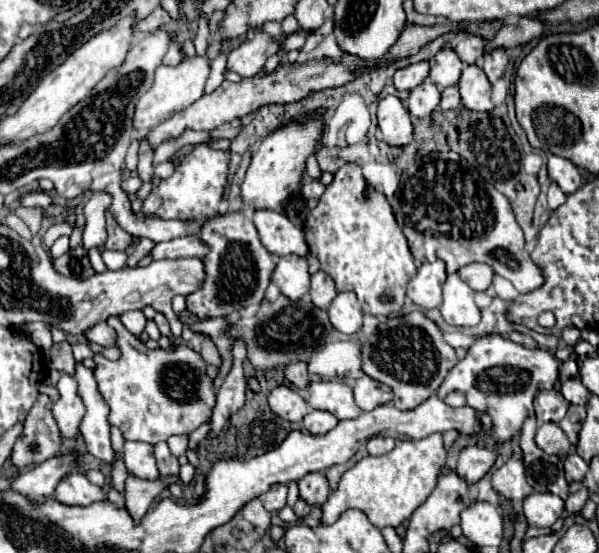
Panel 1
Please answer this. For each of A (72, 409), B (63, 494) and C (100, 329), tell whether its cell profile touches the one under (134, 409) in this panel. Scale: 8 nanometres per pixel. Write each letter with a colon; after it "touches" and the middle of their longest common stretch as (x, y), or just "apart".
A: apart
B: apart
C: touches (114, 330)

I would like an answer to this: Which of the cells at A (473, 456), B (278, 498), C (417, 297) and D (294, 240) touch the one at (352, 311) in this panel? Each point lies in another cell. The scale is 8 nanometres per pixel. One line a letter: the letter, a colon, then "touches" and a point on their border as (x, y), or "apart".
A: apart
B: apart
C: apart
D: apart

